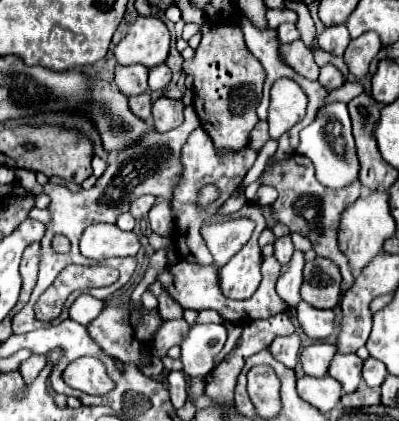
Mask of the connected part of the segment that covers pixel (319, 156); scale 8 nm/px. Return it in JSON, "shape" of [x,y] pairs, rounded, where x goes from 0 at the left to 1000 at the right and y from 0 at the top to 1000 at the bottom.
{"shape":[[[827,242],[807,252],[792,271],[792,285],[752,314],[752,347],[742,361],[787,385],[792,418],[812,442],[857,447],[877,437],[897,418],[897,375],[882,328],[872,252],[862,242]]]}

